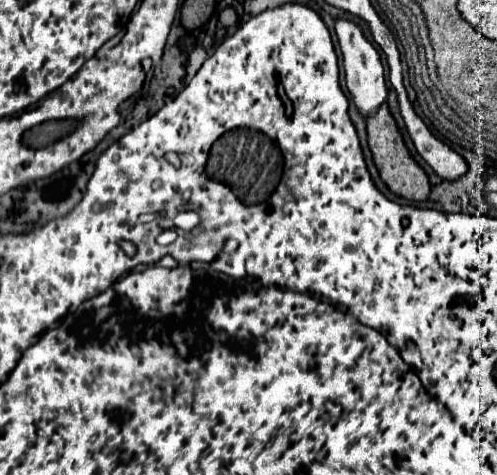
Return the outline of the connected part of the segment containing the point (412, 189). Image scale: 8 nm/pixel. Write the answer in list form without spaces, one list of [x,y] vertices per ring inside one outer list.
[[[387,103],[373,117],[367,119],[367,137],[369,137],[369,149],[373,153],[373,161],[379,171],[379,177],[389,187],[389,191],[409,201],[425,201],[429,197],[429,179],[425,171],[409,155],[403,137],[395,125],[395,119],[387,109]]]

